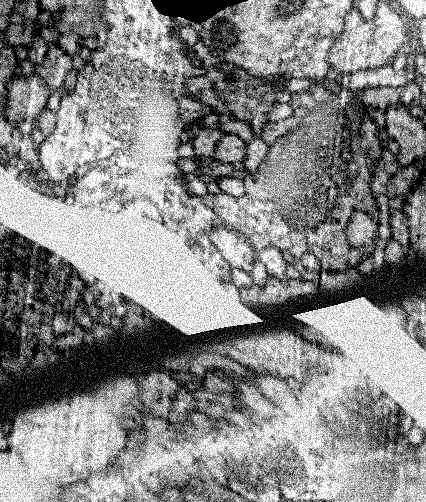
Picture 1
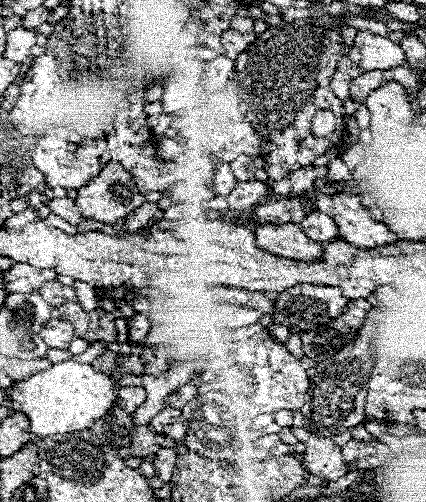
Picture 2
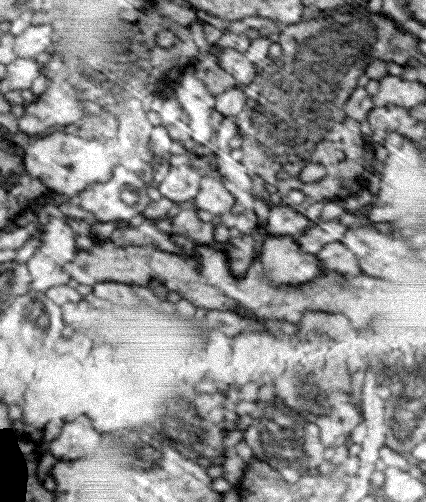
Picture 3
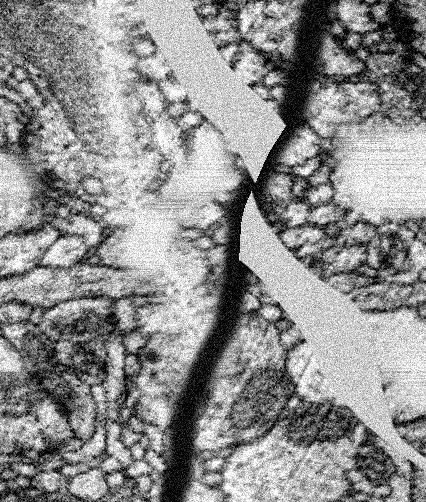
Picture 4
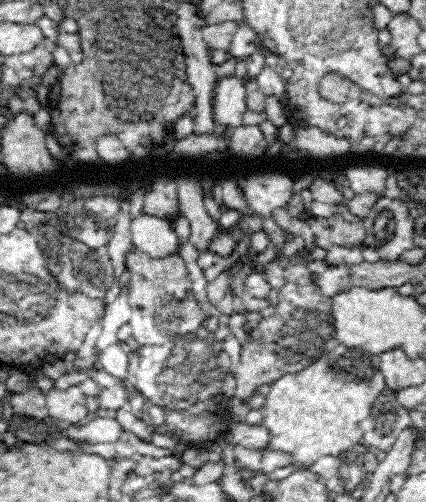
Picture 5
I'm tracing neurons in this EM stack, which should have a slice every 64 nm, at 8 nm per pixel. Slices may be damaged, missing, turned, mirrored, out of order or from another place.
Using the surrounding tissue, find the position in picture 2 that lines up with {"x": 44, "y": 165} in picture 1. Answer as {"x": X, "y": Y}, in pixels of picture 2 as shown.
{"x": 14, "y": 126}

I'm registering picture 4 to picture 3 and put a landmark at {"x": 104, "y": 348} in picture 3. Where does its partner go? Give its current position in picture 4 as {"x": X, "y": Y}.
{"x": 274, "y": 311}

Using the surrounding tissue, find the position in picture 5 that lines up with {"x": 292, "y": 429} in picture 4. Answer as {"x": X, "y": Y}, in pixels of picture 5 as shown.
{"x": 325, "y": 369}

